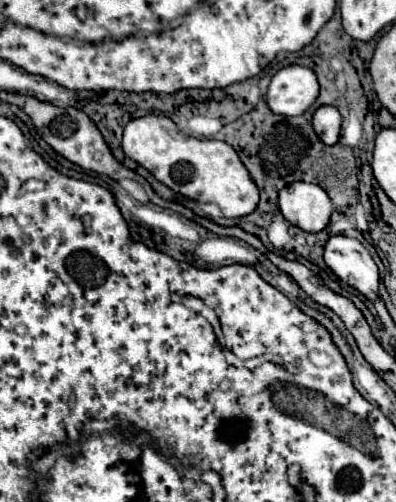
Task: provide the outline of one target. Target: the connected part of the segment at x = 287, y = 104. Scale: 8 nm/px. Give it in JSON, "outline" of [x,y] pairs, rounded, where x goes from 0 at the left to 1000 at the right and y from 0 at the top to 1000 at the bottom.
{"outline":[[[775,131],[710,135],[674,179],[679,215],[715,231],[760,231],[806,191],[806,163]]]}

